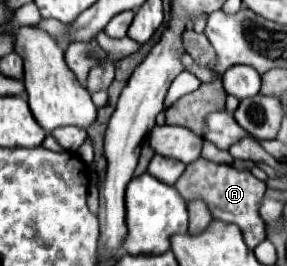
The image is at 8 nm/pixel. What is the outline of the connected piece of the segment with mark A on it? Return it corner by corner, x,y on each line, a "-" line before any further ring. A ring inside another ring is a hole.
200,158
186,166
186,172
180,176
174,188
178,188
178,194
184,200
196,200
196,198
204,200
216,220
240,226
248,248
256,248
266,238
266,224
258,212
266,192
266,184
254,178
248,170
236,170
234,166
216,164
206,158

